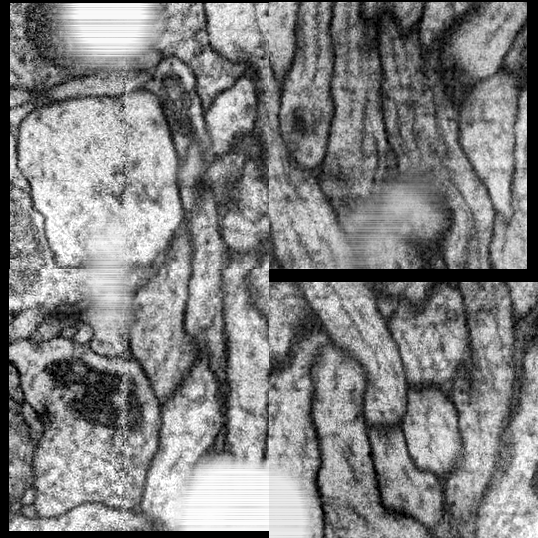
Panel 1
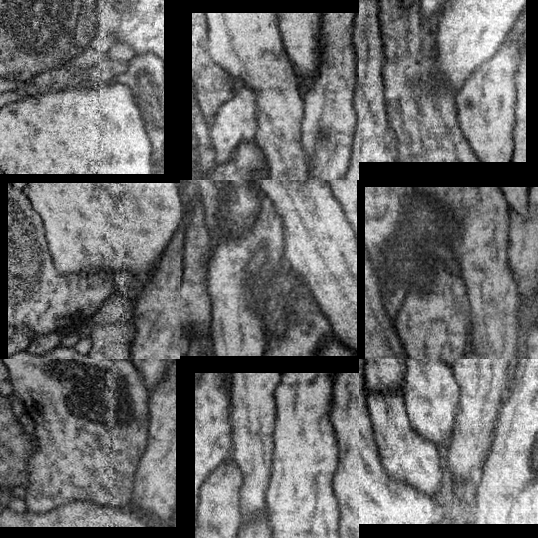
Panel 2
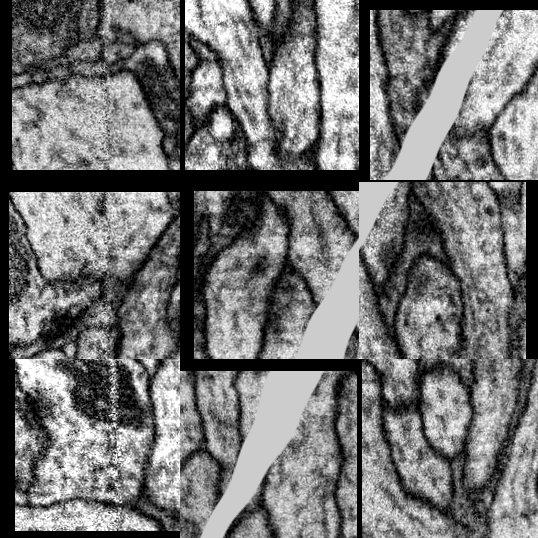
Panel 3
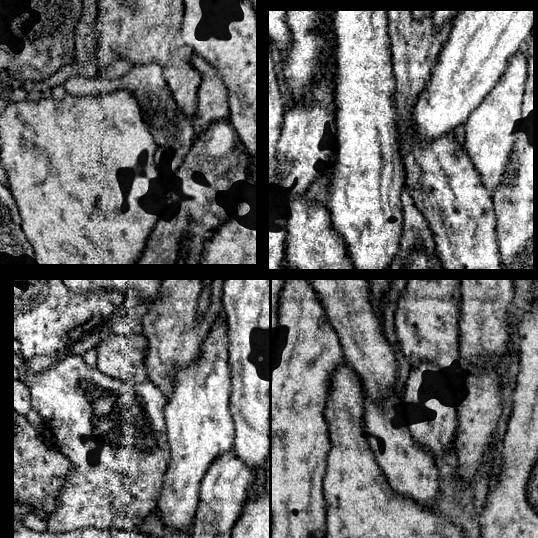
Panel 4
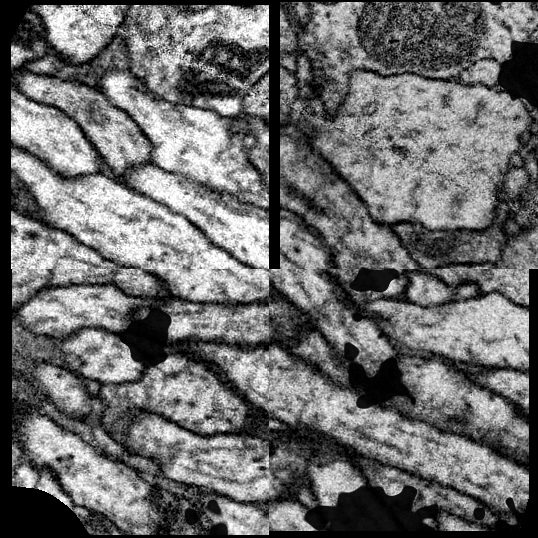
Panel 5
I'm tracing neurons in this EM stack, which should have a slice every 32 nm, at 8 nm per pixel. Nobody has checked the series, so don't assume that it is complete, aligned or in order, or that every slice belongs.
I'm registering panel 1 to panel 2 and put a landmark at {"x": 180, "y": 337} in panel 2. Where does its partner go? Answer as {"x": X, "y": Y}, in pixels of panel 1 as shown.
{"x": 190, "y": 333}

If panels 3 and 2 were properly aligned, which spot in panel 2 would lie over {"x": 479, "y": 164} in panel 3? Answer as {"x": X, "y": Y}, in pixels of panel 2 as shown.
{"x": 445, "y": 131}

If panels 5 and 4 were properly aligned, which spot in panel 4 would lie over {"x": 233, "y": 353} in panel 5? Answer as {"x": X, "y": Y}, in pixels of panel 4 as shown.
{"x": 372, "y": 285}

